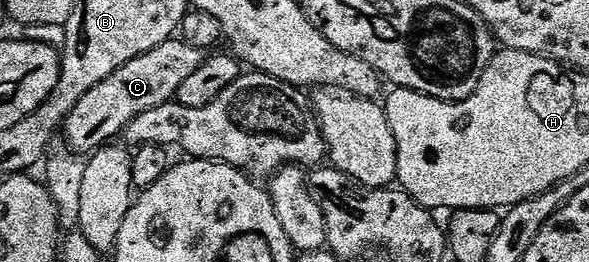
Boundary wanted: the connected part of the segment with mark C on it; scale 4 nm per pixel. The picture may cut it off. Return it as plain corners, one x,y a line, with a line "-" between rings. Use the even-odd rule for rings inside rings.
172,38
161,46
149,50
143,56
125,62
109,78
105,78
73,110
65,121
67,144
72,153
91,154
104,147
114,136
118,137
137,114
153,110
162,104
170,104
178,97
181,82
186,82
205,59
204,49
188,44
182,38

